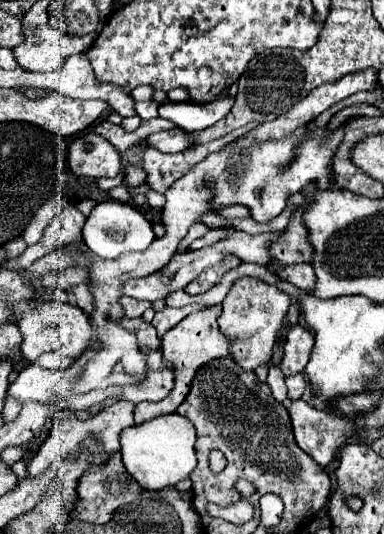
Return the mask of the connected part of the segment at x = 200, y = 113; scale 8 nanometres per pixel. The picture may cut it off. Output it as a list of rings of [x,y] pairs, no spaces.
[[[219,98],[209,104],[165,102],[159,106],[159,116],[173,122],[175,126],[179,126],[185,132],[197,132],[197,130],[209,128],[215,122],[219,122],[221,118],[225,118],[231,104],[233,104],[233,100],[227,100],[227,98]]]

